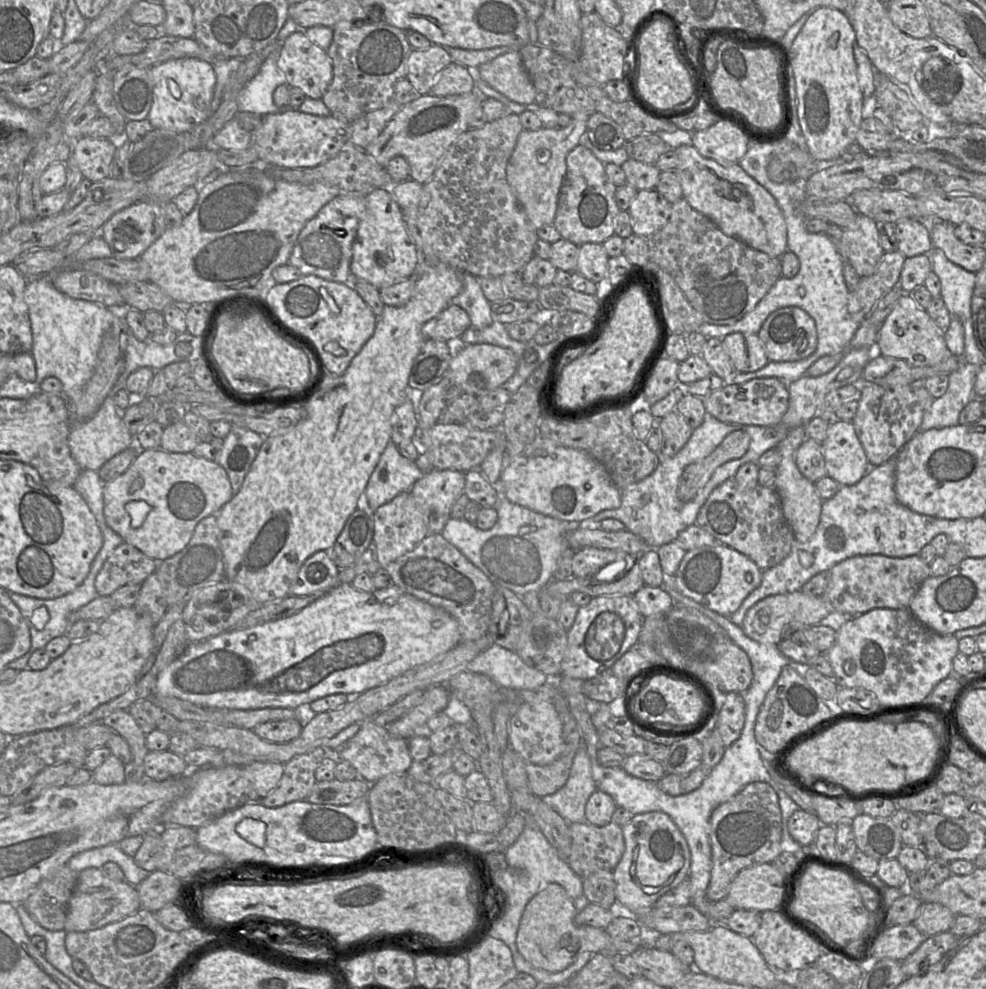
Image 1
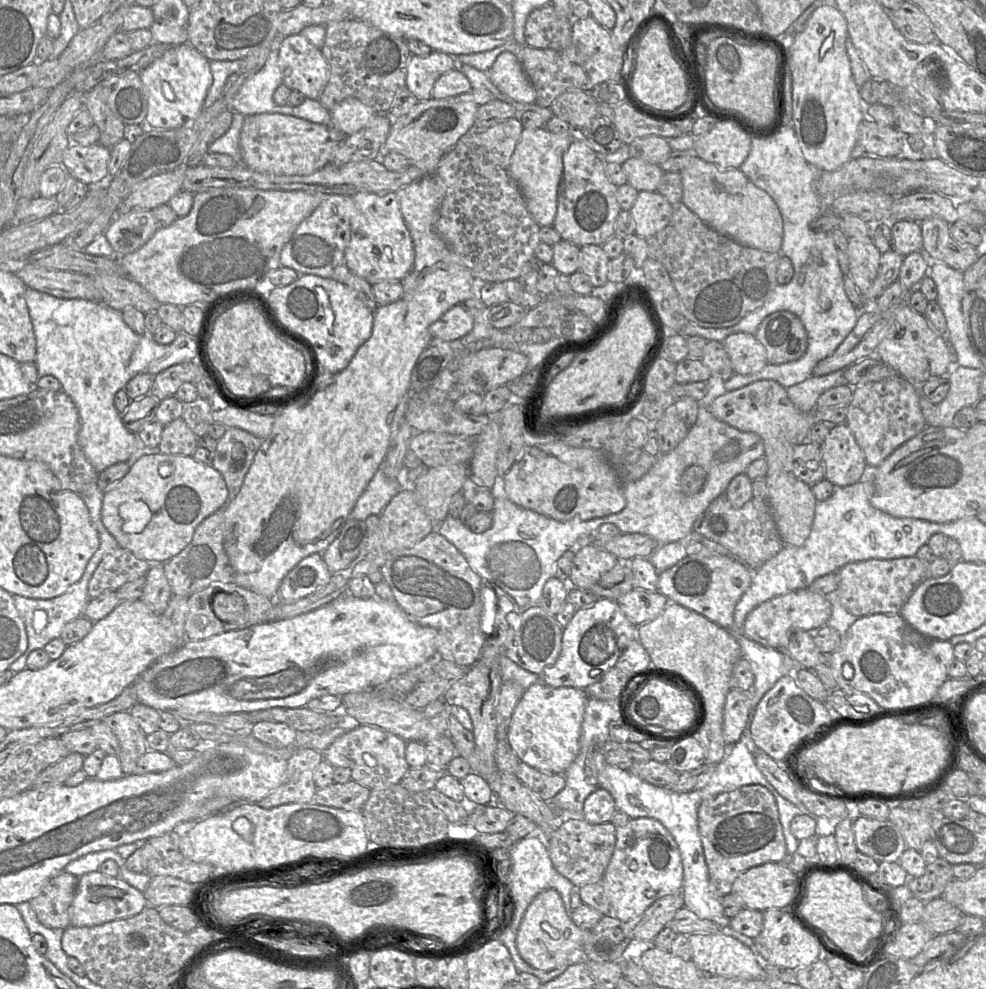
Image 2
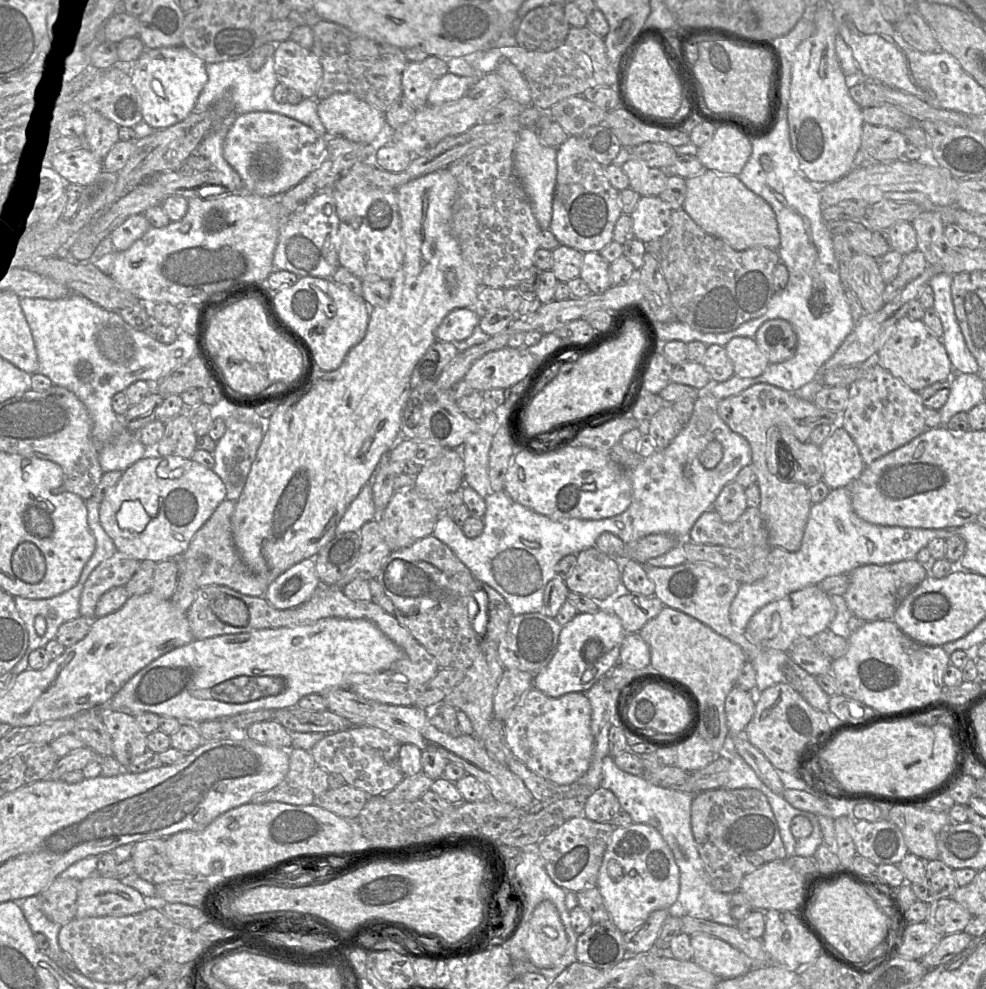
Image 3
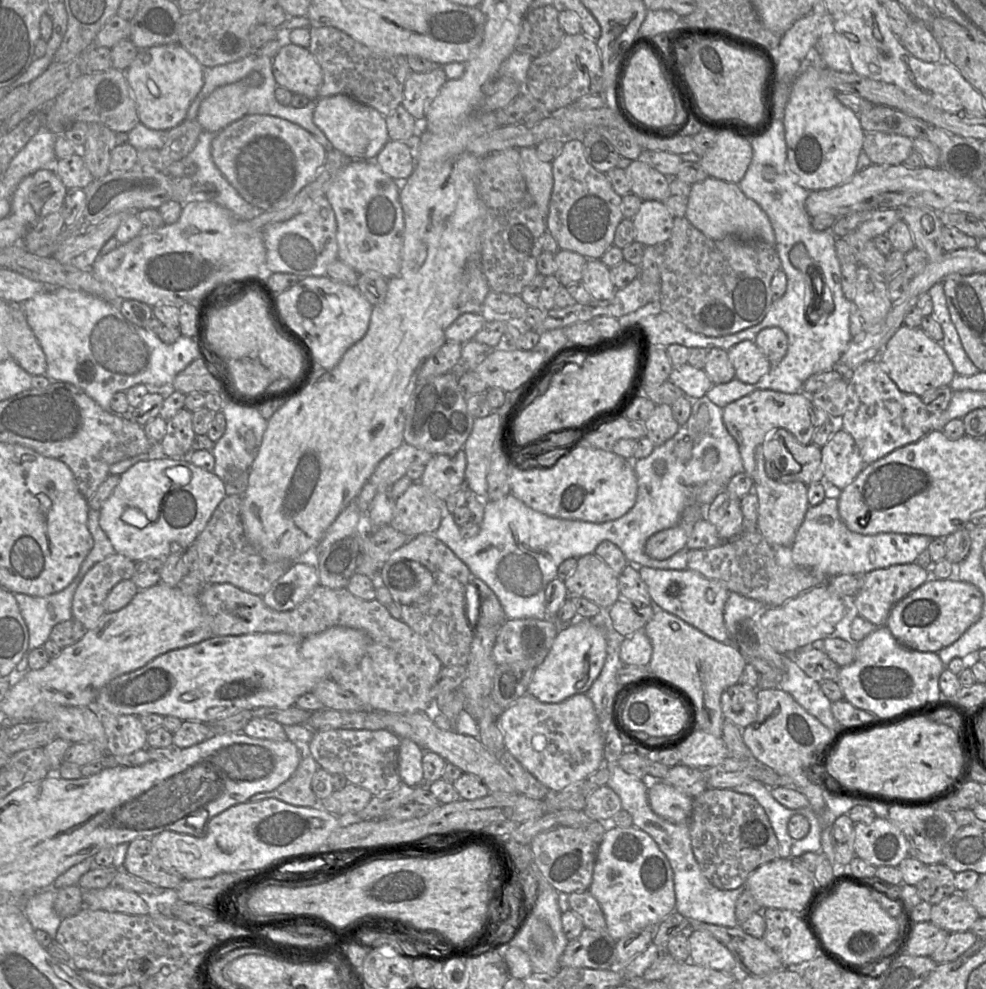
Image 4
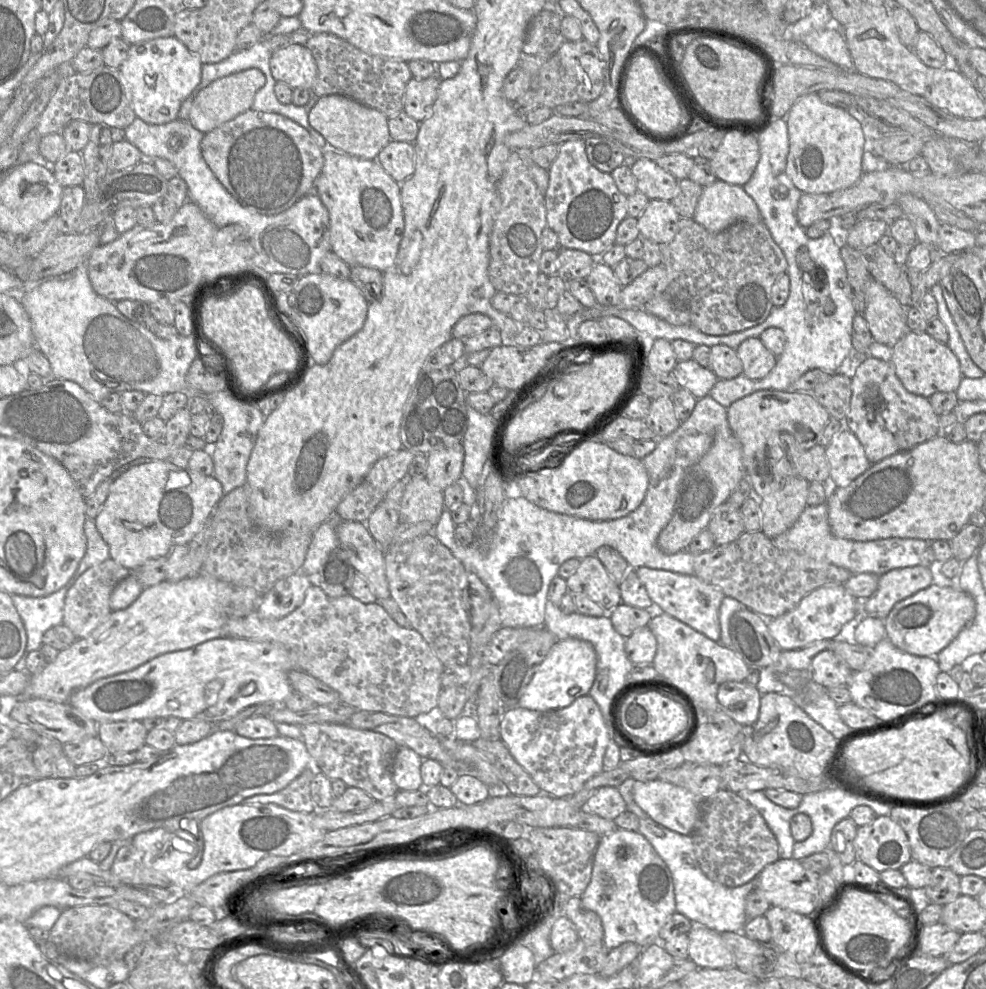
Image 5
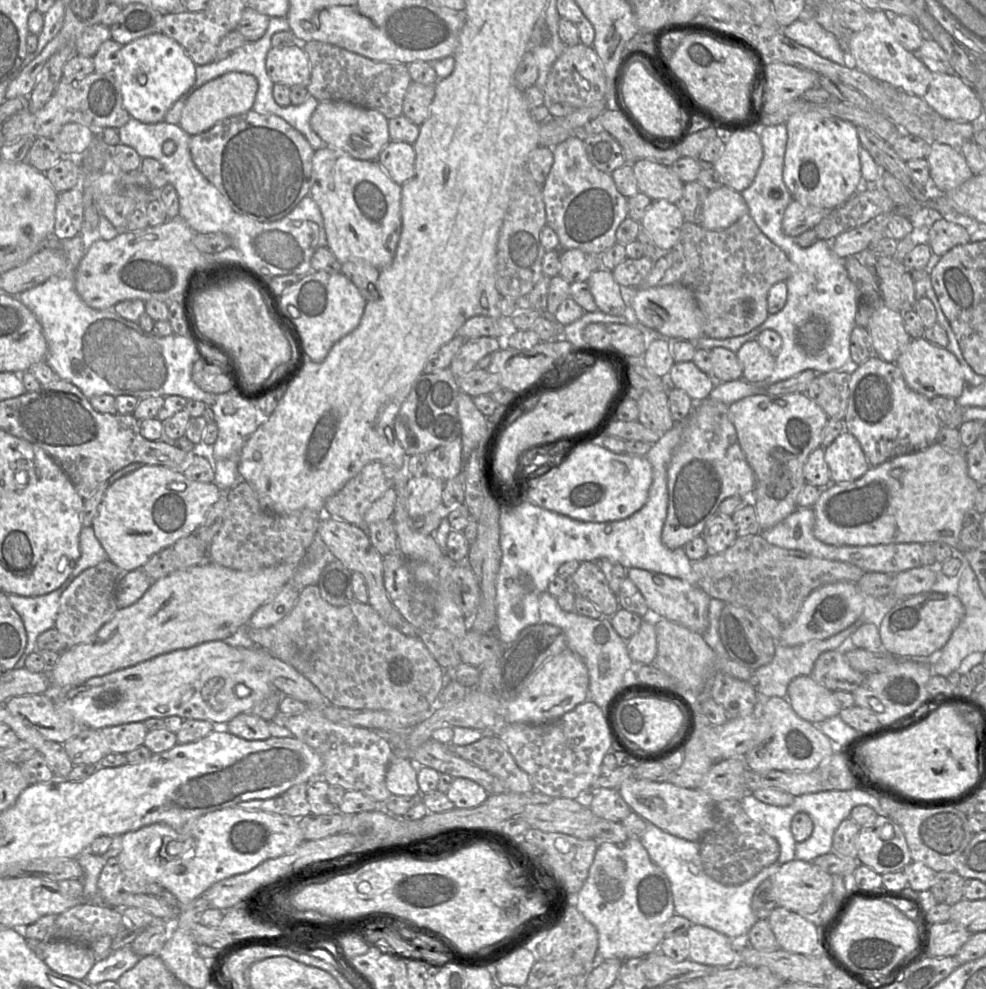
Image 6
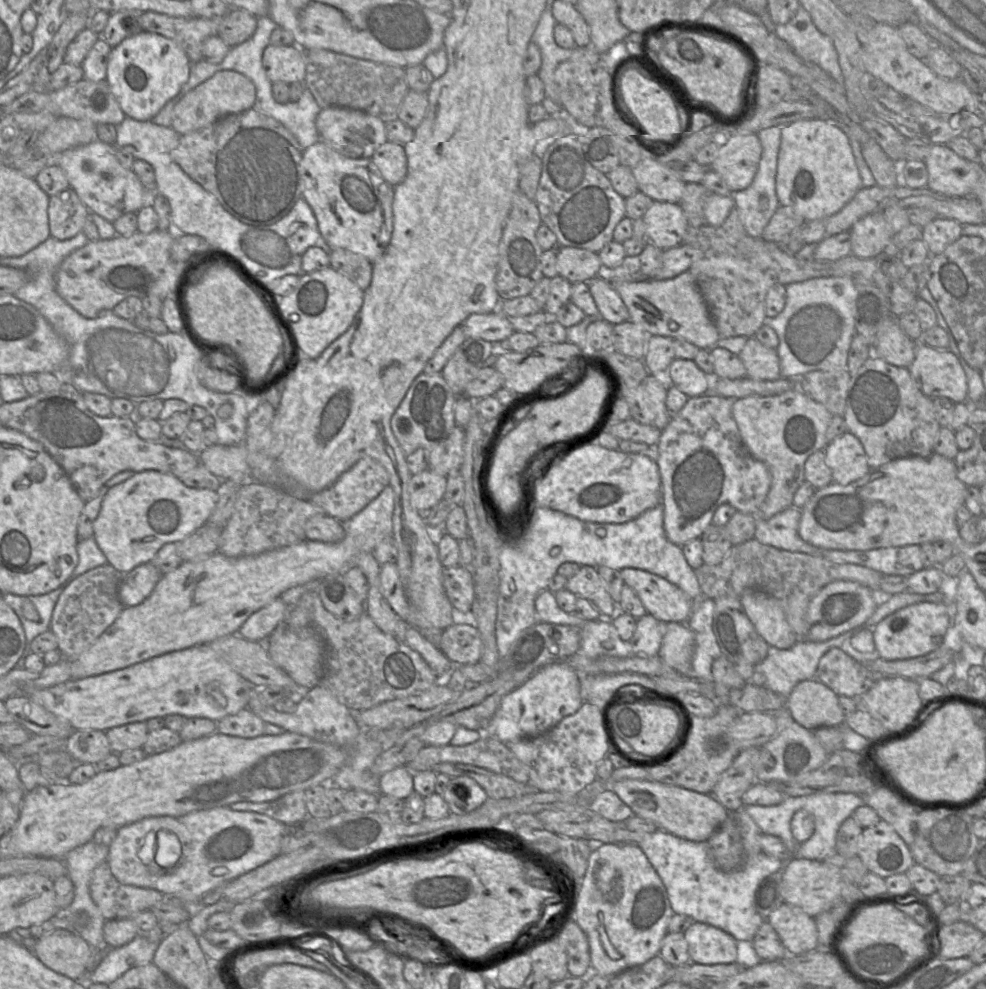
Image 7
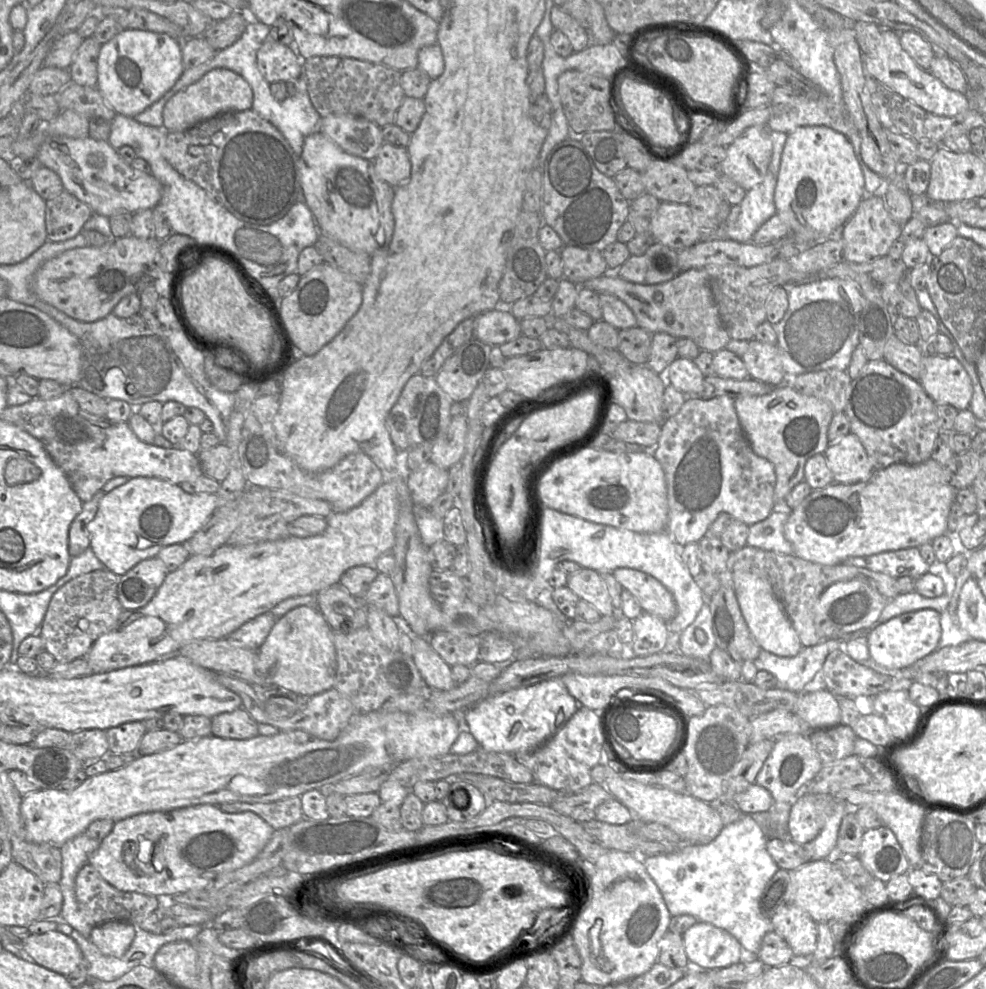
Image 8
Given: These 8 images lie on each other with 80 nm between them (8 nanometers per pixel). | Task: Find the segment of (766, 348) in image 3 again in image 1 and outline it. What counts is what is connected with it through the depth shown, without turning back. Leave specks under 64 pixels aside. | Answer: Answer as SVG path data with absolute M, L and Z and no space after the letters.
M789 306L772 312L757 333L769 361L799 361L817 348L815 321L803 309Z

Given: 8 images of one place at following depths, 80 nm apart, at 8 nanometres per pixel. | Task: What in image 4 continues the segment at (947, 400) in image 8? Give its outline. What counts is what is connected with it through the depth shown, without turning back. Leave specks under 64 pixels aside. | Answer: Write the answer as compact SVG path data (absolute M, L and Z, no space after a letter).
M902 325L889 339L878 359L902 392L919 397L930 390L949 386L956 375L942 344L931 339L921 327L909 328Z

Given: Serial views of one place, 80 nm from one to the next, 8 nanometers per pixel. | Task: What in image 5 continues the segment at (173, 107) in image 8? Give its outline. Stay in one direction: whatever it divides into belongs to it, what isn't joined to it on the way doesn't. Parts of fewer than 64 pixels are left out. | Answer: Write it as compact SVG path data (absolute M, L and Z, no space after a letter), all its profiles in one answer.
M249 68L213 81L195 97L189 112L189 123L202 133L214 130L251 109L255 94L265 85L265 81L265 75L257 68Z

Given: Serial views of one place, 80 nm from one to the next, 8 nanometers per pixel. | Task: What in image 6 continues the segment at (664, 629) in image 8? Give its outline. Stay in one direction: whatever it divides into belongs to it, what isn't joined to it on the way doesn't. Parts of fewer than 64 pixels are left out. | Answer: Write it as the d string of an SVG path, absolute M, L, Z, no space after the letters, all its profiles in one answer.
M643 620L638 631L627 640L628 655L636 665L652 664L657 655L654 621Z

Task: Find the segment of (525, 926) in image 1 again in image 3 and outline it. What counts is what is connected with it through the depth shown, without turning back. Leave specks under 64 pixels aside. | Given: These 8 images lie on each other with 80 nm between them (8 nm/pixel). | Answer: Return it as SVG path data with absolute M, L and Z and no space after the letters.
M545 900L538 904L529 921L525 953L539 968L551 968L567 947L567 935L555 905Z

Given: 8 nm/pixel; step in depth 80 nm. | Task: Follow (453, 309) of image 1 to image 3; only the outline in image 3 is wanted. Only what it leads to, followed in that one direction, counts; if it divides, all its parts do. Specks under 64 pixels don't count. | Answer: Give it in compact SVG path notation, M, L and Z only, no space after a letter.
M469 306L451 311L435 331L437 340L458 343L470 337L481 319L476 307Z

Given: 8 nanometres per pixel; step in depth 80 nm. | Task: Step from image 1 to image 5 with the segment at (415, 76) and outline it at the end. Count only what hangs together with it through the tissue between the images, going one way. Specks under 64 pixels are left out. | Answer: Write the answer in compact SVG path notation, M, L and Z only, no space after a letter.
M437 74L426 79L411 77L405 88L403 111L418 123L425 120L431 113L441 80Z

